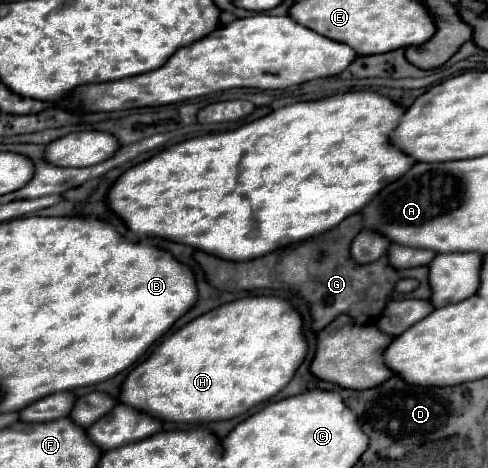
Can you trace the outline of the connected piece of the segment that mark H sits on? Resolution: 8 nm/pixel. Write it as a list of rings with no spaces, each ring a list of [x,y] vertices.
[[[273,295],[241,297],[193,319],[191,323],[169,335],[147,361],[137,365],[127,375],[121,387],[119,401],[155,415],[161,421],[203,423],[231,419],[275,397],[291,381],[307,351],[309,345],[303,333],[303,317],[295,309],[295,305]]]

